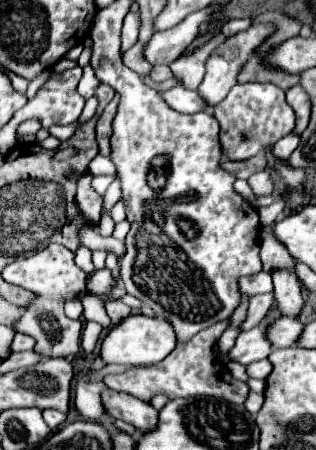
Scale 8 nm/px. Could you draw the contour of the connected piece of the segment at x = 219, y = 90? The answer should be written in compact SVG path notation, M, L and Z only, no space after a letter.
M257 24L257 26L251 26L251 28L243 30L243 32L237 32L235 36L225 38L225 42L223 42L221 46L215 48L215 52L213 52L213 54L207 58L207 62L205 62L205 66L207 66L207 74L205 74L203 82L199 84L199 90L197 90L197 92L201 94L201 98L205 100L205 106L207 106L207 108L217 106L217 104L229 94L229 90L237 84L235 78L237 78L239 68L253 56L255 48L257 48L269 34L273 34L273 26Z

